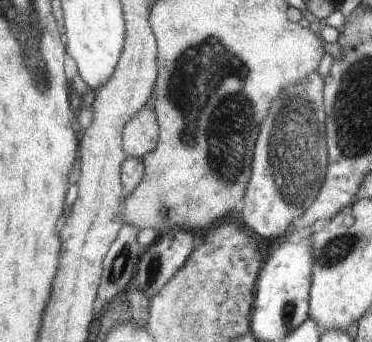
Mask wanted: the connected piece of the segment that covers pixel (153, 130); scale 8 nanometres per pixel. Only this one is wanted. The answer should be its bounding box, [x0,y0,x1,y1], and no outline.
[122,104,159,160]

